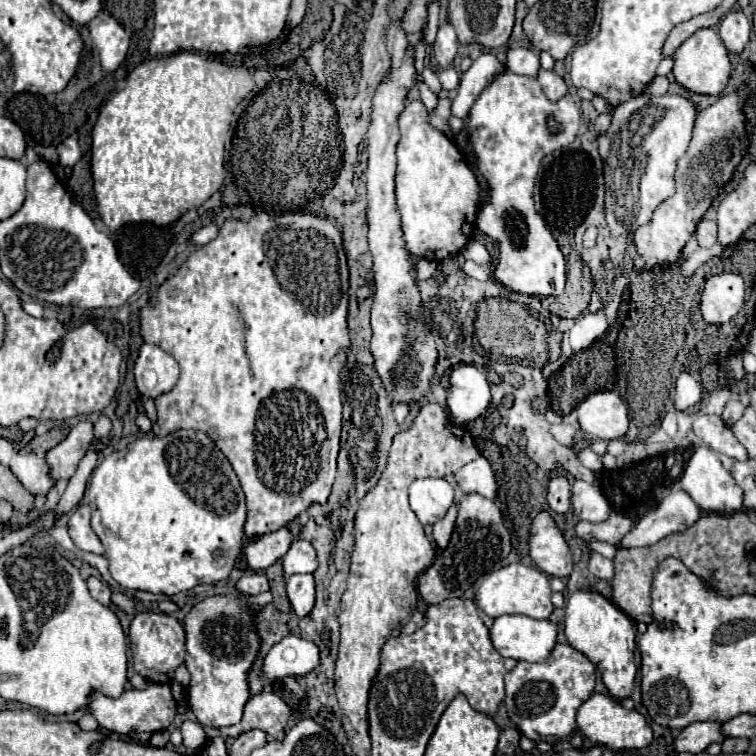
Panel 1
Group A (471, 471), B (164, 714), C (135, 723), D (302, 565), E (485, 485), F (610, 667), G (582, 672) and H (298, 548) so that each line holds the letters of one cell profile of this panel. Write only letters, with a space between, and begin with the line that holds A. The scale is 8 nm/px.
A E
B C
D H
F
G

